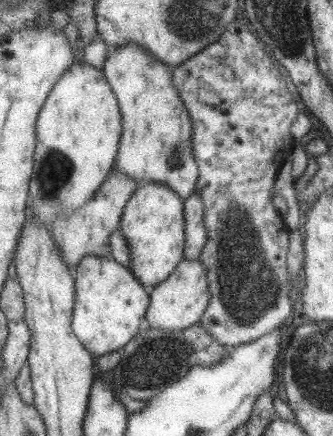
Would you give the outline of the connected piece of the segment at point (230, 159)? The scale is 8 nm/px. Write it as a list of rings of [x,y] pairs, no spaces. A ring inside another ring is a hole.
[[[238,18],[225,27],[217,42],[209,44],[209,46],[197,52],[197,54],[190,56],[187,60],[181,62],[181,64],[172,67],[173,86],[176,88],[181,102],[189,113],[193,127],[193,158],[196,160],[198,166],[196,190],[200,194],[200,199],[204,206],[206,241],[200,250],[200,261],[206,270],[209,302],[198,322],[219,344],[226,347],[253,342],[260,338],[260,336],[269,334],[271,331],[289,322],[291,316],[290,310],[294,299],[294,289],[290,289],[287,292],[285,270],[285,253],[287,252],[287,233],[289,229],[283,222],[282,216],[273,208],[271,193],[278,169],[282,166],[283,161],[289,159],[292,154],[294,140],[290,133],[290,126],[299,111],[297,110],[297,104],[293,101],[293,96],[287,90],[285,77],[286,73],[268,53],[266,45],[254,35],[244,20]]]

